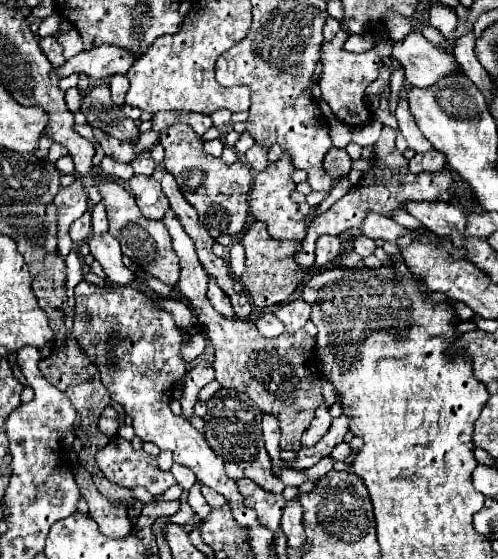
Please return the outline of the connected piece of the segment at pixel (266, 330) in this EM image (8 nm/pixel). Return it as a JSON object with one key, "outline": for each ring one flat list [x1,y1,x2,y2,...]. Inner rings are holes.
{"outline":[[270,312,262,314,254,324,256,324,258,332,260,332,260,334,266,334,266,336,280,336,280,334,284,332,282,322,280,322,274,314,270,314]]}

